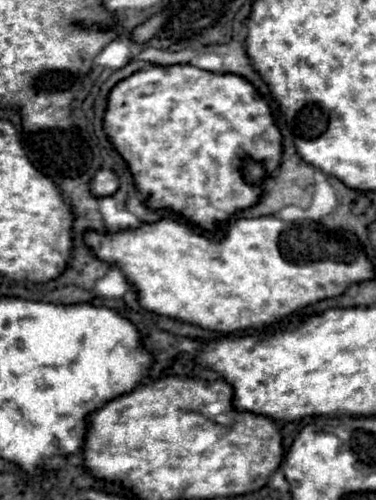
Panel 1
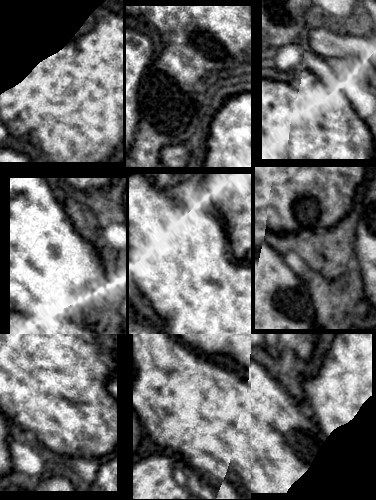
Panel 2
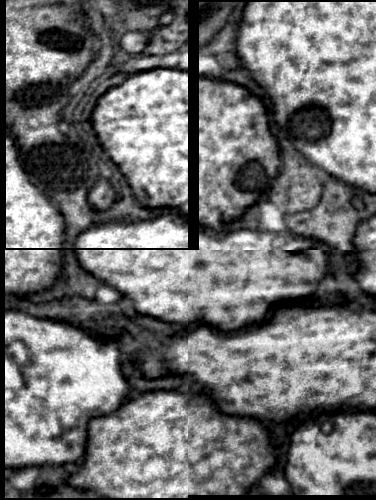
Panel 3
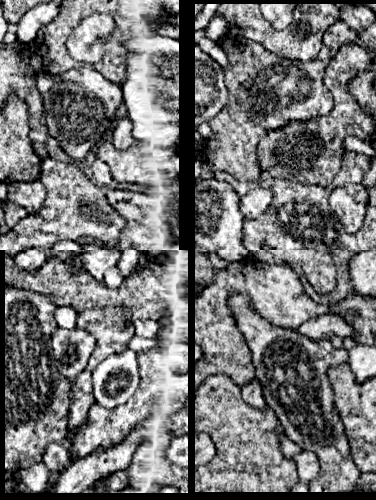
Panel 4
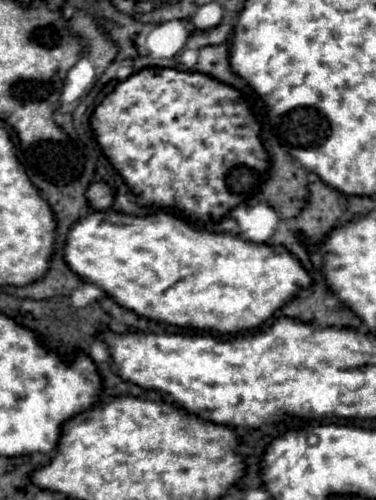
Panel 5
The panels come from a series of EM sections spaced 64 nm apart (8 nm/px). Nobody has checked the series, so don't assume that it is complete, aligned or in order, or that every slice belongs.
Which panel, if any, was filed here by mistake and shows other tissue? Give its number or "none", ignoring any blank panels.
4

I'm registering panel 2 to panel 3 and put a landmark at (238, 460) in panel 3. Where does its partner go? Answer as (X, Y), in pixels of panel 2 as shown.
(74, 419)

